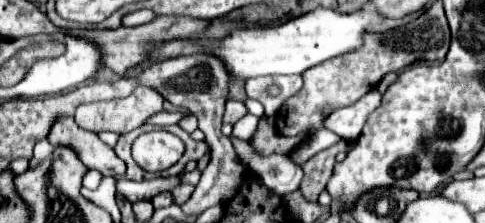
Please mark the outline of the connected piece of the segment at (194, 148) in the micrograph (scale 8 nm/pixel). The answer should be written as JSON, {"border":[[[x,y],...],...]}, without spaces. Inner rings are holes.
{"border":[[[168,125],[164,127],[166,131],[176,131],[176,135],[186,143],[186,155],[176,163],[176,175],[186,167],[188,161],[198,161],[204,153],[206,153],[206,143],[204,141],[194,141],[184,129],[180,129],[178,125]]]}

